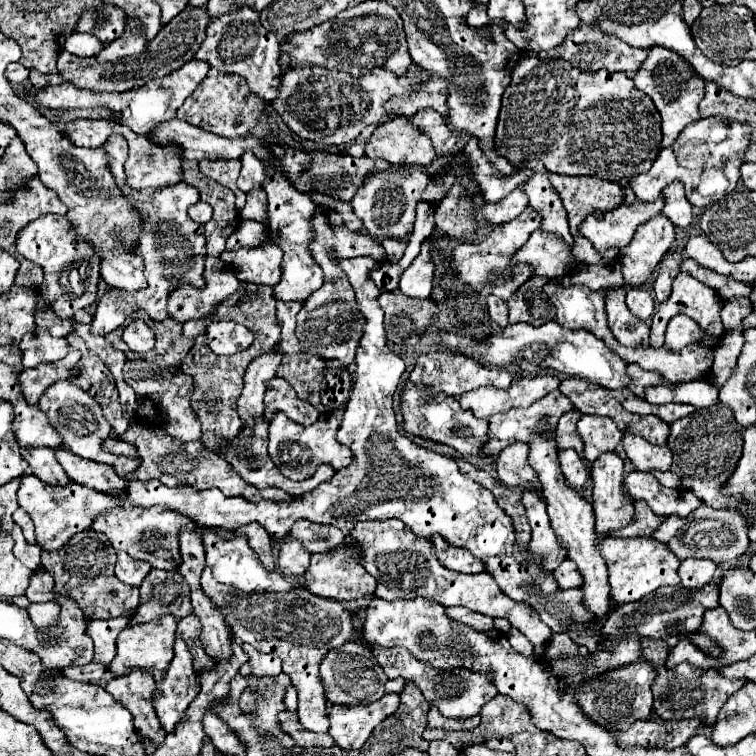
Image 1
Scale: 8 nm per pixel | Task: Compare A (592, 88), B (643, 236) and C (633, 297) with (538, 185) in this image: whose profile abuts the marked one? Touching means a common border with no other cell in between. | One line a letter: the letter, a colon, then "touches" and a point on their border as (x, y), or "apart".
A: touches (540, 162)
B: apart
C: apart

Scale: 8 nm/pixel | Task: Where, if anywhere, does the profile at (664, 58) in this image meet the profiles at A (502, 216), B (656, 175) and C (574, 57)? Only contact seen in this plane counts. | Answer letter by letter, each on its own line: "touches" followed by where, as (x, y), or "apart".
A: apart
B: touches (681, 132)
C: touches (642, 63)

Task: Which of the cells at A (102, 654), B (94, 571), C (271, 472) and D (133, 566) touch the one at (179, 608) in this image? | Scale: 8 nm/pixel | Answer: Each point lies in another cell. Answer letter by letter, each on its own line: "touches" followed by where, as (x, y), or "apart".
A: touches (130, 617)
B: touches (139, 598)
C: apart
D: touches (145, 576)

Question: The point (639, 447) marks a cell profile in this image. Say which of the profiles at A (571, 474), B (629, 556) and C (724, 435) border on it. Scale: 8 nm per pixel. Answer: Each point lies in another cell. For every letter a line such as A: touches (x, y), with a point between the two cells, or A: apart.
A: apart
B: apart
C: touches (672, 455)

